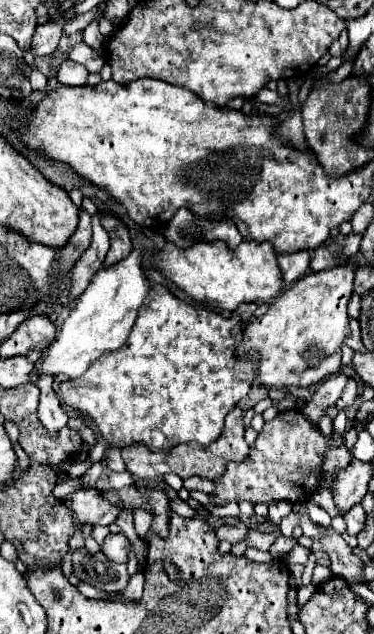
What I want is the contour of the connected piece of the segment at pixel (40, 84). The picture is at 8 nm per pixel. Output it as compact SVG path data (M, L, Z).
M37 69L32 70L30 74L30 84L33 90L47 91L47 78Z

